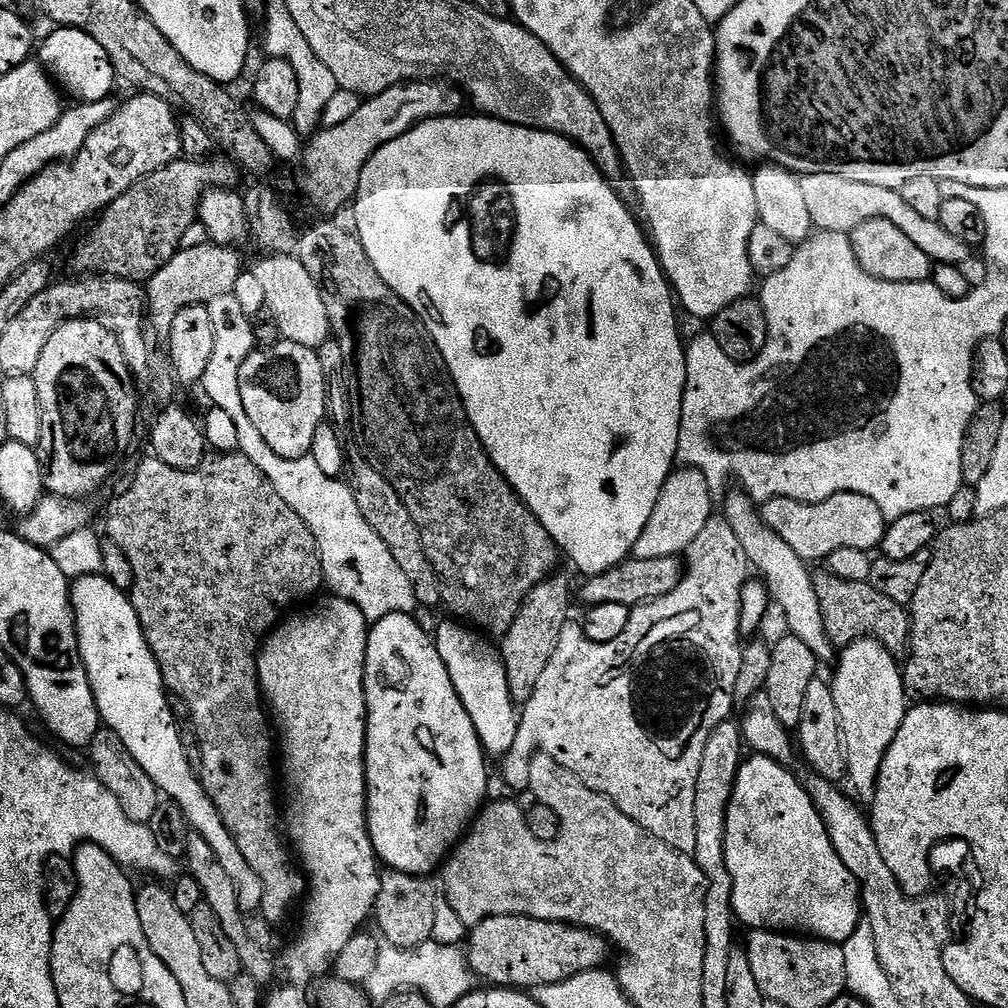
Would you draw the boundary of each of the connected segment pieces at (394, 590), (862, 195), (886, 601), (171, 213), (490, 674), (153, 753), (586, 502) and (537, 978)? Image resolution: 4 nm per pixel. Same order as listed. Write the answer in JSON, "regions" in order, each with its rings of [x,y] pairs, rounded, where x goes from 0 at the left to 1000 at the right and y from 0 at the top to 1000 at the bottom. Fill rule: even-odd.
{"regions":[[[[231,293],[212,297],[205,305],[208,308],[208,319],[211,320],[212,346],[198,380],[199,386],[202,385],[208,397],[206,399],[223,408],[231,416],[232,423],[236,423],[237,447],[248,454],[256,466],[260,466],[284,502],[288,502],[288,506],[292,506],[292,510],[296,510],[296,514],[308,522],[308,530],[312,530],[317,547],[322,580],[326,584],[329,582],[328,586],[340,595],[351,597],[351,601],[355,601],[355,605],[359,605],[367,617],[396,607],[412,608],[415,600],[407,575],[391,558],[383,539],[379,538],[379,534],[356,509],[352,490],[346,481],[337,474],[322,474],[309,450],[296,456],[285,456],[272,450],[272,446],[262,443],[260,431],[252,427],[252,419],[248,419],[244,411],[238,387],[239,363],[254,345],[251,318]]],[[[804,173],[794,175],[796,192],[802,205],[807,223],[814,230],[840,230],[844,232],[855,220],[863,220],[867,216],[875,216],[879,220],[887,220],[915,252],[922,254],[930,263],[951,263],[958,260],[962,248],[950,236],[946,236],[932,218],[920,218],[910,212],[904,204],[893,195],[892,189],[879,185],[863,185],[863,181],[847,181],[835,177],[835,173]]],[[[820,565],[811,566],[806,576],[812,589],[817,620],[826,640],[840,641],[848,635],[865,632],[872,635],[883,648],[897,649],[902,646],[905,613],[898,600],[887,597],[887,593],[879,593],[879,589],[871,589],[871,585],[867,585],[863,578],[839,577],[839,573],[831,573]]],[[[180,157],[129,185],[125,192],[121,192],[108,206],[103,207],[101,213],[94,219],[95,227],[72,248],[71,266],[75,269],[72,271],[82,272],[87,276],[112,274],[136,280],[150,278],[153,272],[157,272],[157,268],[161,268],[161,264],[165,264],[165,260],[169,260],[169,256],[175,254],[183,241],[185,228],[188,228],[188,224],[195,221],[199,194],[207,188],[229,188],[233,184],[230,182],[234,179],[234,171],[236,172],[235,164],[229,158],[217,158],[199,161]]],[[[456,617],[447,618],[437,619],[433,627],[431,626],[433,644],[438,657],[442,657],[446,677],[450,677],[454,692],[458,692],[458,700],[462,700],[466,716],[470,716],[470,724],[474,728],[476,739],[485,751],[499,752],[510,740],[510,732],[516,719],[514,699],[506,688],[499,650],[494,646],[493,640],[491,643],[488,640],[491,638],[475,626]]],[[[101,569],[81,572],[70,580],[69,586],[81,657],[89,673],[100,715],[121,732],[125,744],[133,748],[133,756],[145,764],[160,787],[178,800],[187,813],[188,822],[204,831],[220,863],[224,863],[228,875],[232,875],[239,903],[243,907],[257,906],[264,897],[260,871],[252,867],[248,855],[244,855],[240,843],[236,843],[236,835],[232,835],[228,823],[224,823],[220,808],[216,808],[212,796],[208,796],[197,769],[192,765],[191,755],[189,758],[183,747],[183,738],[179,735],[179,726],[167,699],[168,688],[128,588],[117,585],[117,581],[110,579]]],[[[453,113],[451,115],[438,115],[432,119],[422,119],[421,122],[413,124],[403,133],[391,137],[383,145],[379,145],[363,161],[359,169],[357,184],[353,189],[351,207],[353,206],[352,229],[357,235],[359,244],[371,260],[371,268],[391,288],[401,301],[408,304],[413,310],[413,314],[423,323],[425,333],[431,335],[438,355],[442,359],[444,369],[448,377],[452,380],[452,386],[460,399],[460,406],[464,409],[464,417],[470,423],[478,442],[484,447],[484,453],[488,456],[489,462],[499,470],[504,481],[508,483],[517,494],[520,500],[538,518],[540,525],[546,530],[546,534],[552,539],[553,544],[561,553],[567,555],[567,560],[573,566],[579,567],[580,572],[592,571],[601,565],[605,565],[609,561],[617,559],[627,551],[629,538],[641,526],[641,518],[645,518],[645,510],[649,510],[649,502],[653,498],[653,490],[657,490],[657,482],[663,477],[663,471],[669,466],[672,459],[671,447],[673,446],[673,431],[675,430],[675,416],[677,415],[677,399],[679,398],[679,384],[683,374],[683,354],[681,352],[681,341],[675,338],[675,329],[671,326],[671,310],[673,302],[669,297],[669,291],[663,276],[659,272],[659,266],[651,254],[651,247],[645,241],[636,219],[627,215],[627,210],[615,199],[615,194],[610,190],[608,180],[602,179],[596,173],[595,167],[587,159],[586,155],[574,147],[568,139],[563,139],[561,135],[555,135],[549,131],[539,131],[533,127],[519,127],[513,123],[503,123],[500,119],[492,119],[489,115],[479,113]]],[[[491,909],[467,918],[462,936],[464,956],[469,965],[476,968],[484,978],[509,982],[531,982],[547,976],[556,976],[579,964],[590,964],[603,952],[605,938],[594,925],[586,925],[574,917],[555,917],[545,913],[535,913],[525,909]]]]}

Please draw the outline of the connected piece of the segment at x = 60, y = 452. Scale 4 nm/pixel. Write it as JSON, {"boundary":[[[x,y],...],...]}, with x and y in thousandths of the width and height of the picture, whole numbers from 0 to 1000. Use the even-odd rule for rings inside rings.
{"boundary":[[[84,315],[82,317],[67,317],[62,323],[50,331],[46,343],[42,343],[42,351],[38,355],[38,363],[34,370],[34,376],[38,383],[38,399],[42,403],[42,435],[38,441],[40,449],[40,461],[44,463],[44,482],[51,491],[63,492],[64,496],[86,497],[86,492],[91,492],[111,471],[115,463],[123,456],[127,443],[131,440],[135,429],[135,385],[131,382],[132,370],[127,364],[125,355],[121,351],[121,343],[117,339],[114,329],[108,327],[107,322],[95,315]]]}

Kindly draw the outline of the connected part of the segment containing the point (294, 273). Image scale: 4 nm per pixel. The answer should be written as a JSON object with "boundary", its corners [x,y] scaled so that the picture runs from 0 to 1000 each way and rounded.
{"boundary":[[[262,252],[254,263],[249,263],[248,269],[261,285],[265,309],[272,312],[272,319],[276,319],[281,336],[311,347],[316,347],[320,341],[326,340],[330,328],[323,300],[319,300],[315,280],[308,276],[308,268],[300,264],[297,254]]]}

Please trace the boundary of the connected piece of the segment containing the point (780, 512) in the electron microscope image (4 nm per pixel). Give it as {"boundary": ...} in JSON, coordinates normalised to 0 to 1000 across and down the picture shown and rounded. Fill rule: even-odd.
{"boundary":[[[832,488],[811,500],[797,500],[788,494],[770,492],[767,496],[757,497],[754,513],[799,558],[820,557],[827,546],[855,546],[864,549],[872,545],[879,523],[875,506],[871,506],[871,498],[846,488]]]}

